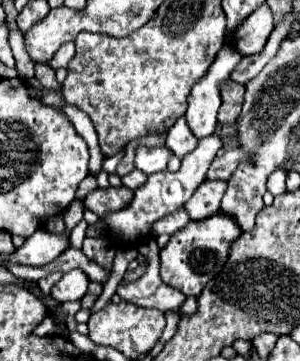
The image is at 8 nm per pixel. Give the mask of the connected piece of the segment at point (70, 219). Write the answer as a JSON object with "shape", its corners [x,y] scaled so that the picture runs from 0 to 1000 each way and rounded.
{"shape":[[[247,554],[247,560],[227,571],[227,582],[213,587],[213,609],[220,609],[220,648],[233,648],[240,626],[280,604],[280,582],[287,582],[280,554]]]}

